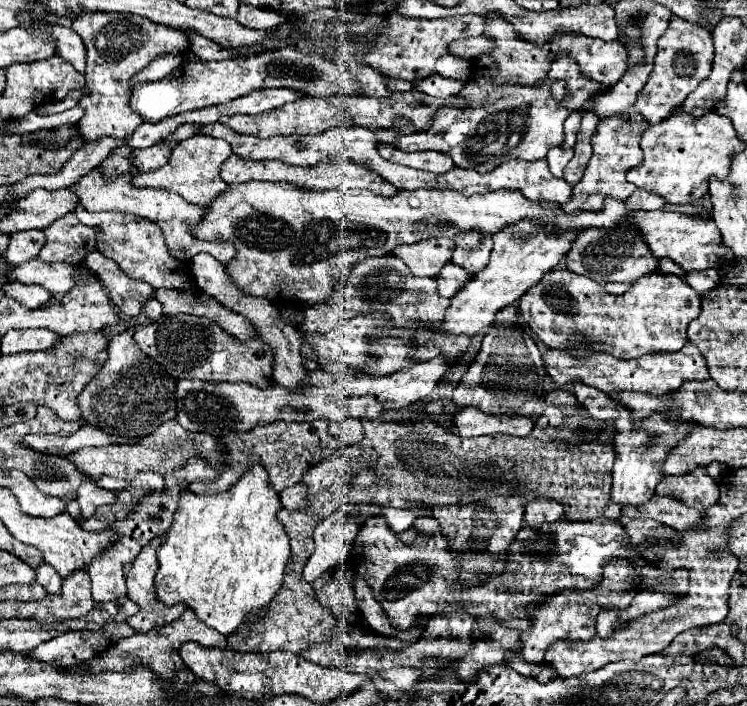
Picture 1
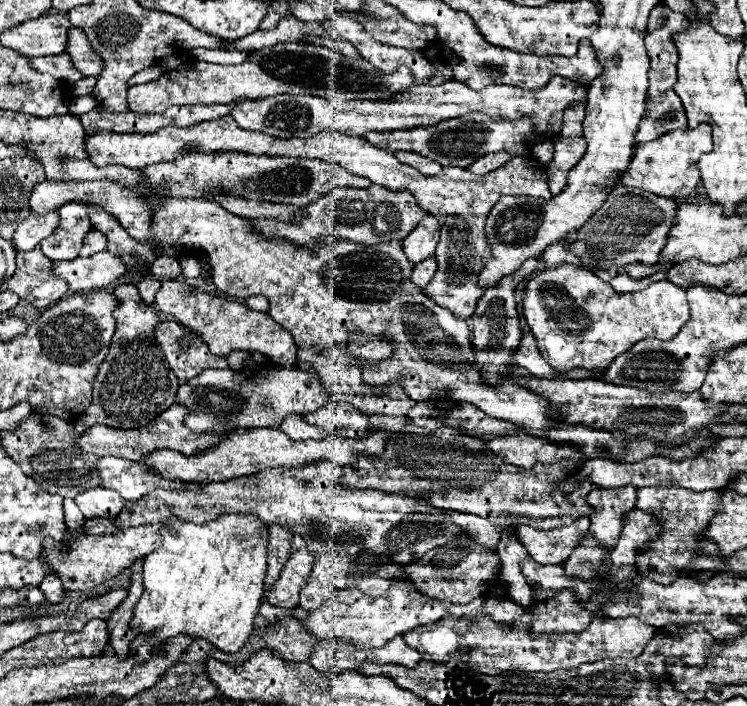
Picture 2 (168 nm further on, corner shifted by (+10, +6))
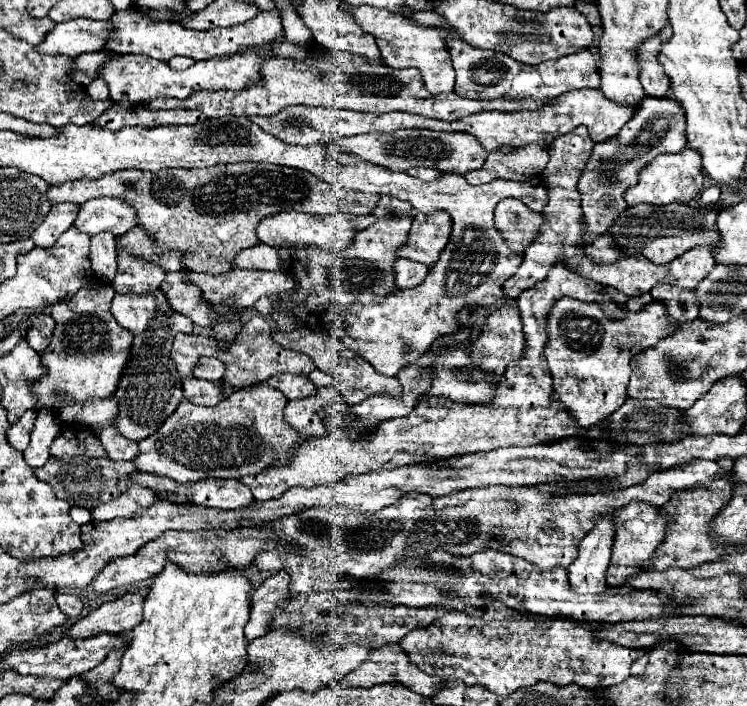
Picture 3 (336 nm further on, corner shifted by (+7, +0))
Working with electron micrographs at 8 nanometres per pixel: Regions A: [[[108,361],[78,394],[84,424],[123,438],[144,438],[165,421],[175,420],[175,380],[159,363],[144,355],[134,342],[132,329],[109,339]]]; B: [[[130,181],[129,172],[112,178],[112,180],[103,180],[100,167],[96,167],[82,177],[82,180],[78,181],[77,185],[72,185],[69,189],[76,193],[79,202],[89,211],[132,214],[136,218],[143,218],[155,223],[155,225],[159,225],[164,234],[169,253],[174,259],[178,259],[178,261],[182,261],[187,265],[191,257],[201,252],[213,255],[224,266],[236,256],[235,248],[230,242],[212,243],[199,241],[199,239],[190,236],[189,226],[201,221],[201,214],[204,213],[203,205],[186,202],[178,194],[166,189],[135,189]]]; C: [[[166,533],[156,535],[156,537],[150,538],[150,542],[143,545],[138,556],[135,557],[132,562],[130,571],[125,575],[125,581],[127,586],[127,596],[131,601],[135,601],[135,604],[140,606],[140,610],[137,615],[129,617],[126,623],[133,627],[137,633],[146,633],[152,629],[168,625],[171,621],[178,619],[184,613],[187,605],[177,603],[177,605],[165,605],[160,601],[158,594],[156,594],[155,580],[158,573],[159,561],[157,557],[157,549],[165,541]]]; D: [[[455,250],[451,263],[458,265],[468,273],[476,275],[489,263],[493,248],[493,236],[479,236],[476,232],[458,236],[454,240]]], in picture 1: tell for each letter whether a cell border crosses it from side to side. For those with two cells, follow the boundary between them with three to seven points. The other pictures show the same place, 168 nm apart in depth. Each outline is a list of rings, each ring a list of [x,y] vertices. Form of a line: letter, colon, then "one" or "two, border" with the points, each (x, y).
A: one
B: one
C: one
D: one

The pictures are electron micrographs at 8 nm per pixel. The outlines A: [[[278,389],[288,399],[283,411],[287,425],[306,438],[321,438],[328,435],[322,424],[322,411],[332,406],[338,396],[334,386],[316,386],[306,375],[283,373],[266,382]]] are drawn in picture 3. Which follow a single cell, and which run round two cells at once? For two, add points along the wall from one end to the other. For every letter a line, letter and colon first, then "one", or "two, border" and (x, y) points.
A: two, border (317, 389), (310, 396), (288, 400)

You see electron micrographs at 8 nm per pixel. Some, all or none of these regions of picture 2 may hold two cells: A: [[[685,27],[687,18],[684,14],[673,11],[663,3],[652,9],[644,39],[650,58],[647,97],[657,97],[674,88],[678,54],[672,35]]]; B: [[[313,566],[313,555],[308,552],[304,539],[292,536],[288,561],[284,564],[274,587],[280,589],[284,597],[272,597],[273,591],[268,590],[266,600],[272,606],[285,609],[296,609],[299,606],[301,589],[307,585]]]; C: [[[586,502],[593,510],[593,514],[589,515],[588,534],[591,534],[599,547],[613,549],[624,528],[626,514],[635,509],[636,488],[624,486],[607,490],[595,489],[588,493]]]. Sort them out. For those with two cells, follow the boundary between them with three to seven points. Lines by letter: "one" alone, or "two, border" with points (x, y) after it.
A: one
B: one
C: one

